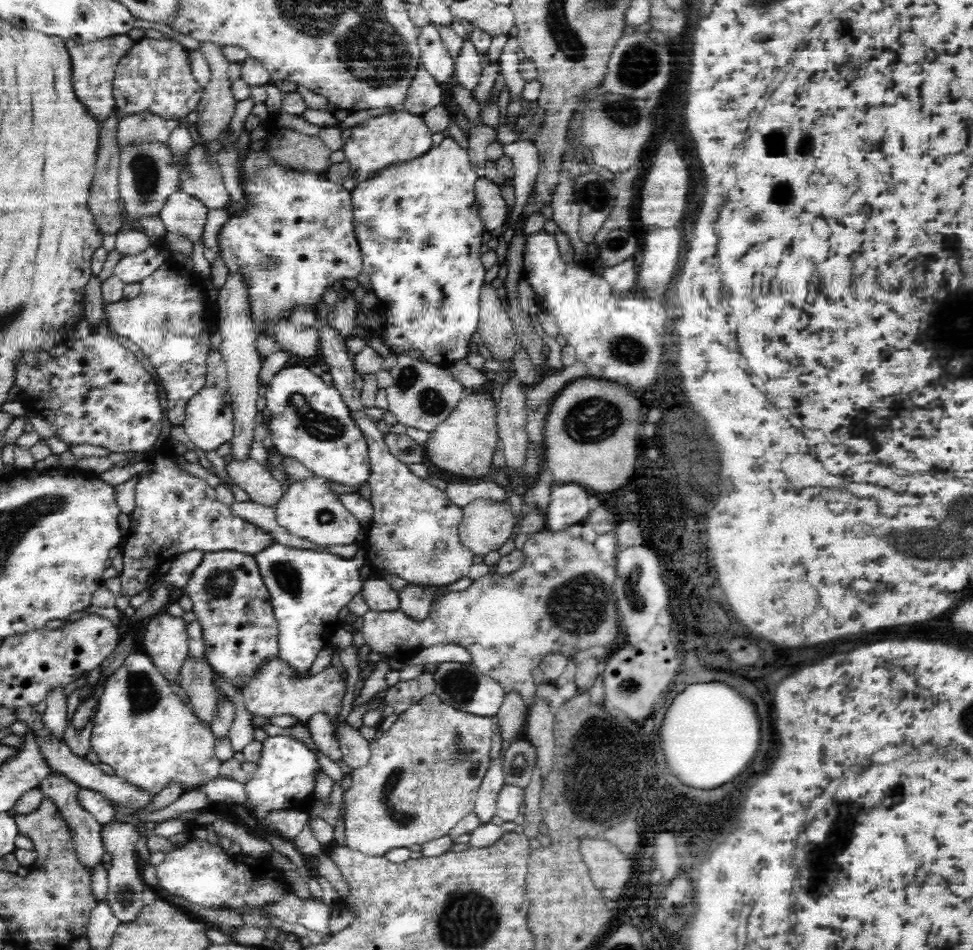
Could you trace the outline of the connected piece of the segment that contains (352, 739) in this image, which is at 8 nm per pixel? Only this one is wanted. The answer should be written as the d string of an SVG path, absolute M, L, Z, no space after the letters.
M347 723L340 724L337 742L342 752L342 760L352 770L368 764L370 743L362 738L358 729L351 728Z

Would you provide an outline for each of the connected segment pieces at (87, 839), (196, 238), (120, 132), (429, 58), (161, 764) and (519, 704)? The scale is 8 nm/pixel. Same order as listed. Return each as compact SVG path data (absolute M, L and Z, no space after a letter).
M50 775L40 782L38 788L42 791L44 797L51 799L52 804L60 812L63 817L63 822L66 824L70 837L72 837L72 843L74 843L74 852L76 853L76 859L82 867L88 869L88 873L92 874L95 866L101 862L101 858L104 853L104 847L102 846L102 839L100 836L100 825L90 812L83 810L78 801L76 801L76 792L79 788L76 783L72 783L70 779L66 779L64 775Z
M176 191L166 200L159 214L165 230L191 241L193 246L203 240L203 230L207 222L206 206L194 195Z
M150 111L126 115L119 120L116 130L118 149L124 150L124 146L139 145L140 142L166 143L176 126L178 121L163 119Z
M432 24L423 26L417 35L417 42L420 51L419 63L424 65L424 69L437 82L450 81L454 70L454 59L444 46L436 27Z
M143 651L126 658L120 670L105 682L104 692L92 718L90 745L101 763L115 770L115 775L136 787L158 794L170 783L178 783L182 791L193 791L218 778L220 760L215 752L216 739L208 723L202 723L182 700L172 692L167 679L156 669Z
M516 692L505 694L500 708L493 717L496 717L496 725L501 742L506 744L521 735L525 726L528 707L524 705L522 697Z

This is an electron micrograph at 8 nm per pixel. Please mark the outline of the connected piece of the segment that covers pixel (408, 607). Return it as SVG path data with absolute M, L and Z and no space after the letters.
M469 577L460 578L452 584L446 584L446 586L432 586L432 585L420 585L407 583L406 586L402 586L398 593L398 602L400 606L398 608L414 620L422 620L426 616L433 598L442 593L460 592L460 590L466 590L472 581Z

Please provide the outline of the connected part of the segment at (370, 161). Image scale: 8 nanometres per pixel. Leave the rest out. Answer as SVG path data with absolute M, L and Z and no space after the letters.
M398 111L371 117L352 127L351 135L343 146L343 153L349 166L356 168L354 180L362 182L386 166L412 161L428 153L430 146L432 146L432 133L426 126L423 115L415 115L410 111Z

